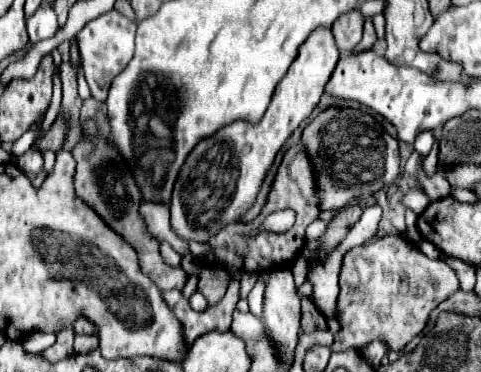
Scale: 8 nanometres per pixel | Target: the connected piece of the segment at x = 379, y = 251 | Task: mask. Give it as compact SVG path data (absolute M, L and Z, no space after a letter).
M385 235L379 241L371 241L357 249L351 249L343 257L341 265L341 291L339 291L339 317L341 331L335 335L333 351L345 349L361 349L369 341L383 337L393 351L401 351L415 335L423 331L427 325L429 313L449 295L459 289L457 273L449 267L445 259L429 259L419 251L419 247L409 245L401 235Z

